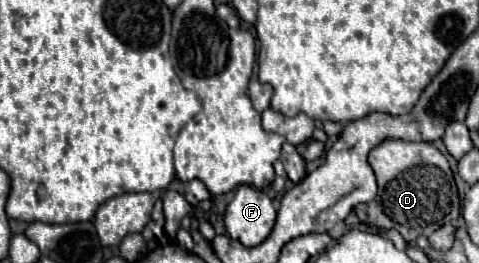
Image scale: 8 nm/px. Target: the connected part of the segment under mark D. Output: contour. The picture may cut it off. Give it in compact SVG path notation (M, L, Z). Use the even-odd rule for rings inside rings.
M386 138L370 150L368 164L376 174L378 194L372 202L354 208L362 222L384 230L394 228L408 242L414 242L418 236L430 236L446 222L460 216L460 198L450 164L434 144Z

